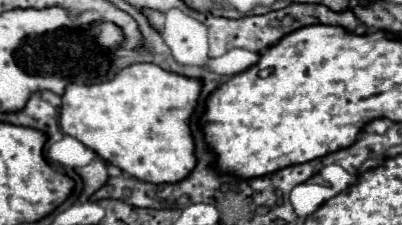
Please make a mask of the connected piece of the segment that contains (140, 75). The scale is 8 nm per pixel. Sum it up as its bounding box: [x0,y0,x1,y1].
[60,64,200,184]

